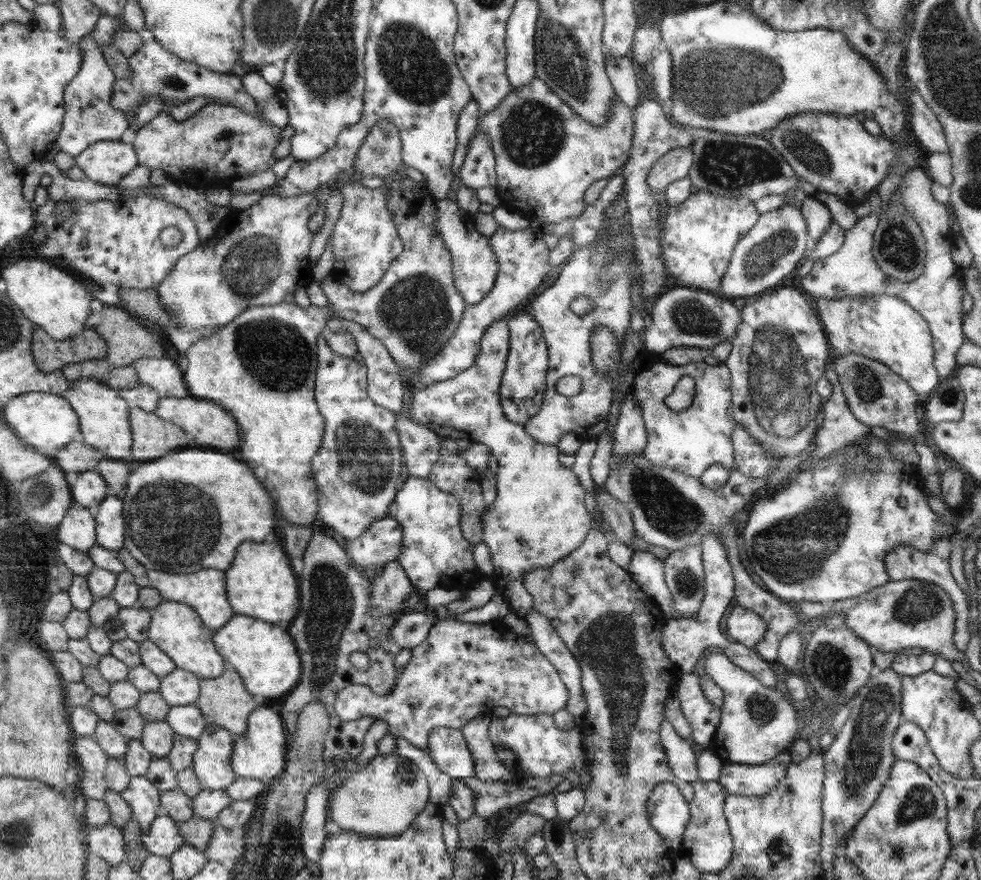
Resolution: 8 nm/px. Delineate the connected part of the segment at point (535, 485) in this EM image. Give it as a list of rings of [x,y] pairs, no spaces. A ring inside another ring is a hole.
[[[506,319],[493,322],[484,332],[480,343],[480,352],[474,364],[464,372],[445,381],[436,381],[424,390],[413,394],[413,404],[410,403],[408,418],[429,428],[440,437],[452,439],[468,438],[474,443],[484,443],[490,447],[491,454],[497,460],[496,475],[497,495],[491,509],[481,514],[483,535],[481,545],[491,550],[497,596],[504,597],[512,608],[512,612],[527,623],[529,635],[538,651],[554,666],[568,691],[568,700],[565,708],[572,714],[574,723],[581,724],[586,712],[586,701],[581,687],[581,669],[576,658],[568,651],[565,642],[560,639],[551,621],[536,611],[533,597],[524,588],[524,576],[533,568],[551,566],[566,558],[576,550],[586,538],[588,531],[593,527],[593,520],[589,516],[588,495],[578,477],[571,468],[564,466],[559,460],[559,450],[556,444],[540,444],[530,436],[523,424],[510,422],[503,413],[500,404],[500,383],[509,353],[509,328]]]

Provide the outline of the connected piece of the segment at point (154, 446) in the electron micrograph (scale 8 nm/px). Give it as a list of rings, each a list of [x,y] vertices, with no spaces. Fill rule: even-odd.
[[[129,408],[129,423],[133,438],[131,453],[136,460],[160,458],[190,442],[188,434],[177,424],[162,420],[155,412]]]

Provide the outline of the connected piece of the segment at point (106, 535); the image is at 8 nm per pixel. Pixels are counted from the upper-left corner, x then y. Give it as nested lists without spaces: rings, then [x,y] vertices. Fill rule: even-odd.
[[[108,493],[95,516],[96,542],[113,552],[124,546],[124,517],[121,498]]]

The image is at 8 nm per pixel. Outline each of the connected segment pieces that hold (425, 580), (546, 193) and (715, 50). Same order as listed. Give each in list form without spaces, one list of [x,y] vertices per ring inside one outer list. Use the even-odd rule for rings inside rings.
[[[404,476],[392,504],[389,504],[388,515],[397,520],[402,527],[403,544],[401,544],[398,561],[406,571],[415,590],[424,590],[427,593],[442,584],[461,590],[468,589],[484,576],[474,564],[473,548],[475,545],[462,536],[459,527],[461,517],[459,500],[453,494],[442,492],[428,477]]]
[[[535,77],[532,82],[525,84],[520,88],[513,88],[510,91],[510,94],[507,94],[505,99],[500,102],[498,107],[490,110],[488,113],[482,114],[478,120],[478,127],[476,127],[475,134],[484,134],[484,136],[488,138],[490,148],[492,148],[495,160],[495,172],[497,176],[497,193],[503,200],[502,205],[526,212],[531,219],[539,222],[539,224],[545,224],[545,222],[558,224],[567,218],[578,218],[587,205],[584,202],[586,190],[588,190],[588,188],[598,180],[602,180],[604,178],[609,179],[610,177],[616,176],[622,166],[627,162],[629,159],[628,154],[630,153],[630,149],[632,149],[633,112],[629,107],[626,107],[620,99],[614,99],[612,110],[610,110],[610,116],[608,116],[608,122],[606,122],[604,126],[596,128],[596,126],[592,126],[590,122],[586,122],[586,120],[580,118],[580,116],[578,116],[578,114],[576,114],[576,112],[574,112],[574,110],[570,108],[564,100],[560,97],[556,97],[555,92],[552,92],[552,89],[547,84],[544,84],[543,80]]]
[[[714,2],[710,6],[697,6],[682,13],[666,14],[666,16],[663,16],[662,22],[660,22],[660,29],[663,48],[669,51],[671,70],[673,70],[673,77],[671,78],[671,84],[673,84],[671,99],[673,103],[669,117],[678,126],[682,125],[682,128],[687,128],[691,131],[705,129],[706,131],[724,135],[761,137],[766,136],[778,123],[794,116],[794,114],[836,113],[843,116],[853,116],[862,112],[866,115],[866,119],[875,120],[880,125],[882,136],[890,139],[894,145],[899,144],[898,140],[904,136],[903,132],[910,129],[910,114],[908,114],[907,102],[905,102],[905,97],[902,94],[902,87],[899,94],[892,94],[887,89],[885,78],[881,75],[881,72],[865,56],[854,50],[854,47],[845,39],[846,36],[842,32],[834,32],[822,27],[794,32],[781,31],[757,17],[750,8],[742,8],[742,6],[730,4],[730,2]]]

